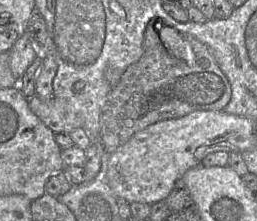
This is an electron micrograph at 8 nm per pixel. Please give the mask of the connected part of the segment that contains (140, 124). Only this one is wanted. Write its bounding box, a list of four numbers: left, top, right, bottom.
[100,18,231,154]

